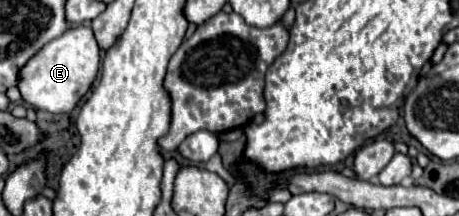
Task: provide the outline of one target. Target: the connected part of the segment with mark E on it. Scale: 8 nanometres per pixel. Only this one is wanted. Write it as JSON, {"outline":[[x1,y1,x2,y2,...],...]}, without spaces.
{"outline":[[75,26,69,28,63,36,45,44,23,68,19,90,25,104,31,104,39,110,47,110,51,114,69,114,77,102,87,94,91,84,99,74,99,44,91,26]]}

